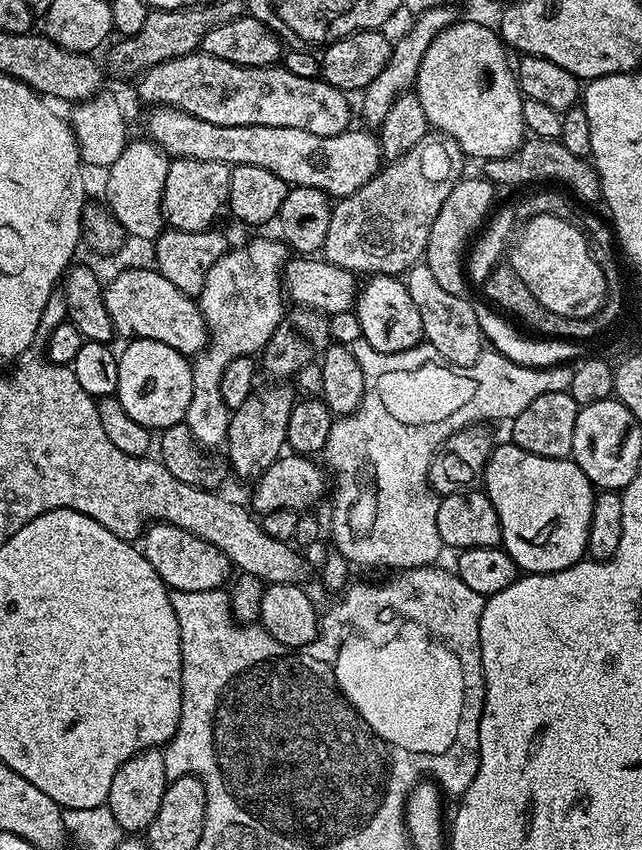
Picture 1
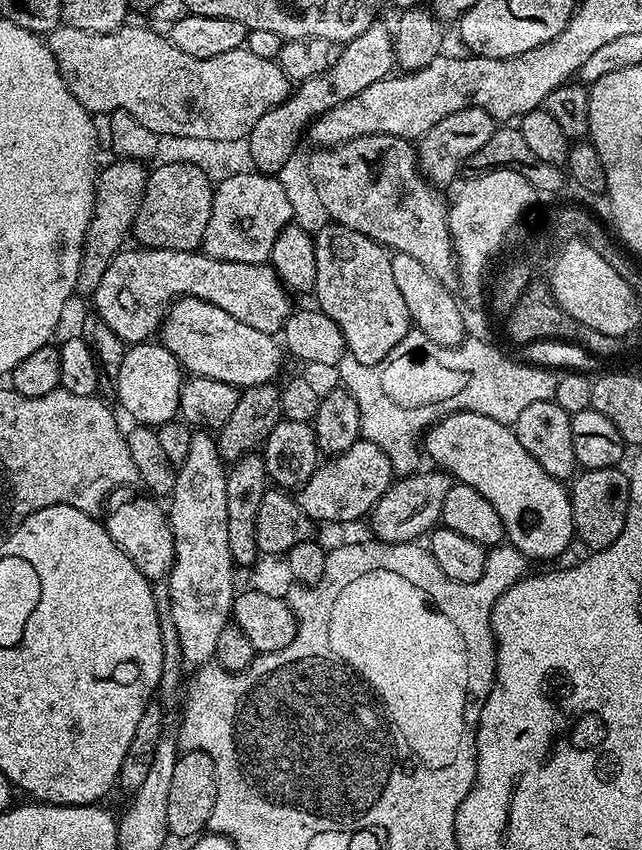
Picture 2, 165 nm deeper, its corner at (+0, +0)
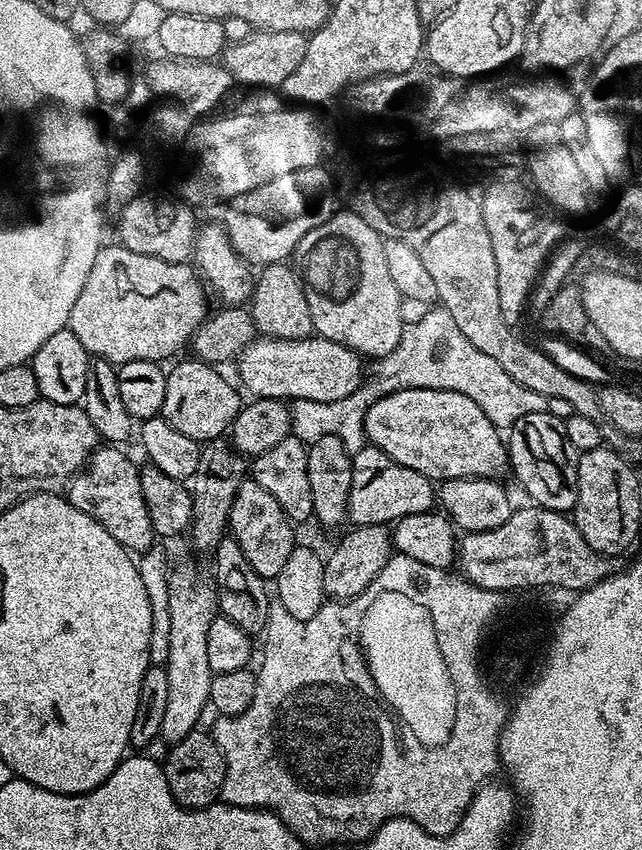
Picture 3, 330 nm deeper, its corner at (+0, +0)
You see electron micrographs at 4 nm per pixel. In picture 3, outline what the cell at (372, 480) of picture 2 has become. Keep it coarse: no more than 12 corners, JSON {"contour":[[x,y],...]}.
{"contour":[[365,446],[348,520],[391,525],[433,511],[433,481]]}

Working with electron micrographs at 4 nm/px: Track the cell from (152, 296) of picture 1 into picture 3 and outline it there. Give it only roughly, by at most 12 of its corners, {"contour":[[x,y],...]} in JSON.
{"contour":[[315,334],[257,338],[238,357],[256,398],[337,402],[359,352]]}

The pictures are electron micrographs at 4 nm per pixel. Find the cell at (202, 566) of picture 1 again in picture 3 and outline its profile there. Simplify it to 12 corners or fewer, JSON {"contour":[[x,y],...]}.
{"contour":[[97,447],[66,499],[129,553],[154,542],[140,468]]}

